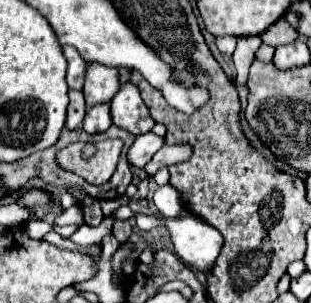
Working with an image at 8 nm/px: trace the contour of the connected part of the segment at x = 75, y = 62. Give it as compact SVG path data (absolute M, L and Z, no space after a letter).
M64 45L64 57L68 59L68 75L66 75L66 81L68 81L68 87L70 89L82 89L84 85L84 77L86 77L86 61L80 57L80 53L70 47L70 45Z

